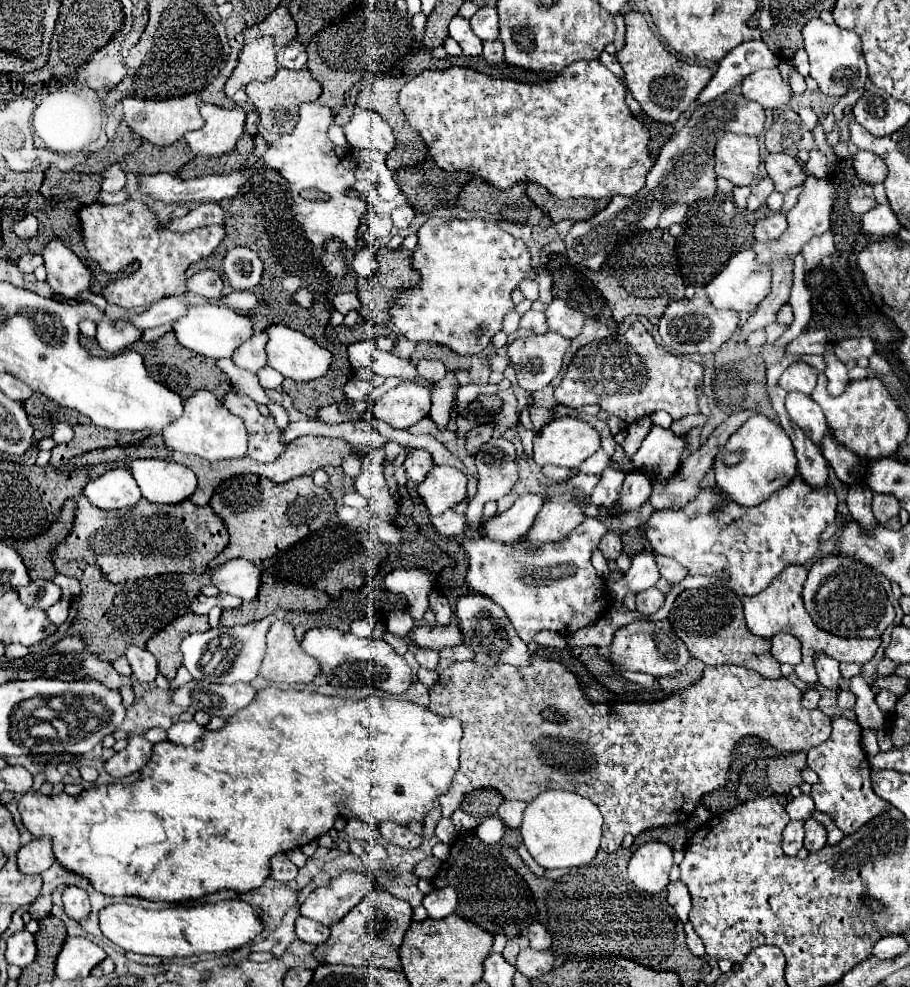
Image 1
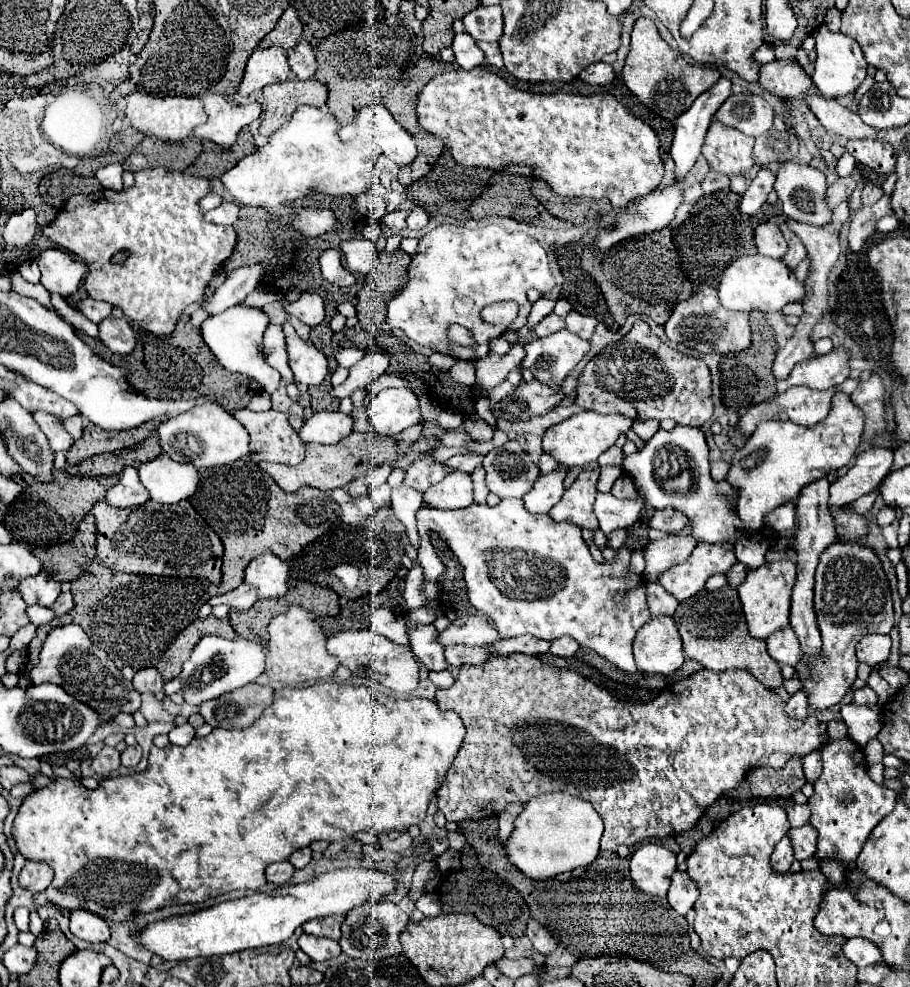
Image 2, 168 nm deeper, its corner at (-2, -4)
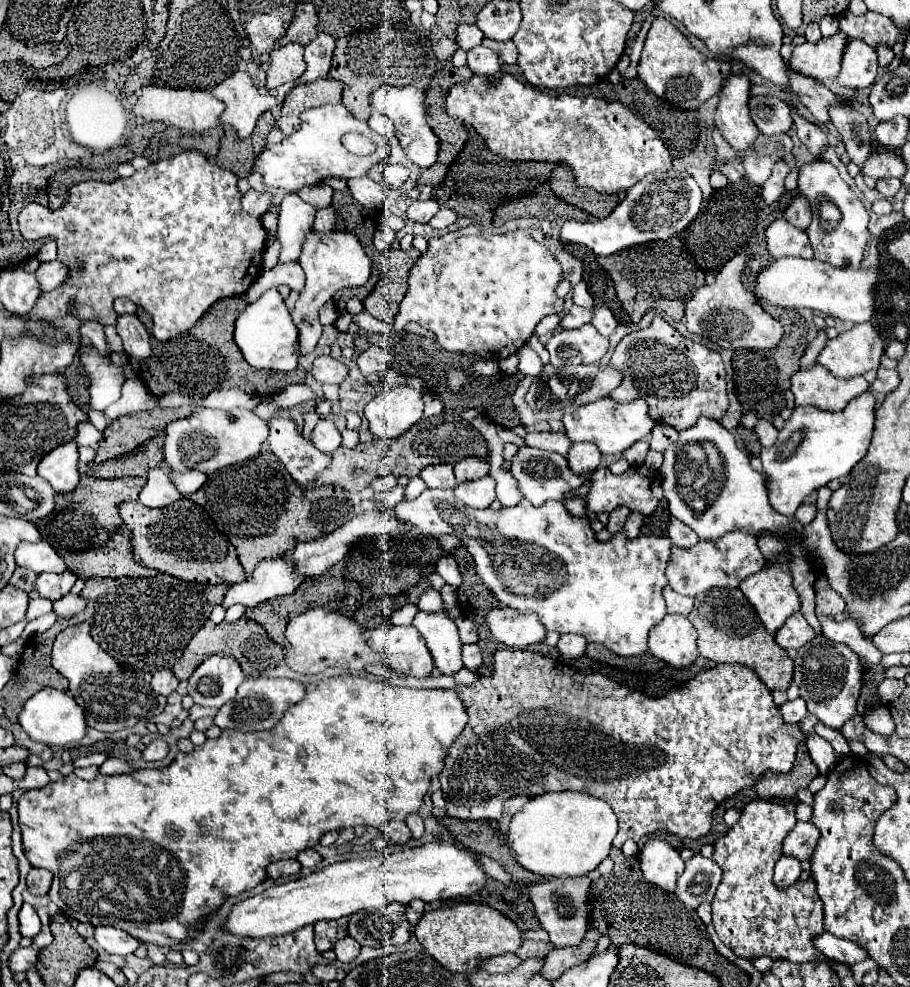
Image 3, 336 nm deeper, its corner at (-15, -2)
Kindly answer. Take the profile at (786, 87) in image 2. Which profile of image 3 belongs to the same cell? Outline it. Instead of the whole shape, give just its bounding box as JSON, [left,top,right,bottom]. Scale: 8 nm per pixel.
[789,31,847,81]

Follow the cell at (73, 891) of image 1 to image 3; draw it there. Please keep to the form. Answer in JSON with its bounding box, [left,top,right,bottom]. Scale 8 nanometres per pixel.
[93,925,139,955]

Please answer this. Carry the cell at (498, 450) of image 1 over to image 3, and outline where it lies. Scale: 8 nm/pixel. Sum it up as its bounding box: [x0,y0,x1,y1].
[509,447,583,505]

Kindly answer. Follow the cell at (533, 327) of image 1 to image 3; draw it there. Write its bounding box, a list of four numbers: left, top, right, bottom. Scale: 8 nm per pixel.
[559,305,593,329]

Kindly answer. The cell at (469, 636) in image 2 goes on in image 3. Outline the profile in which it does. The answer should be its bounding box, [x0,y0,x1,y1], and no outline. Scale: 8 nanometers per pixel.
[485,609,545,649]

